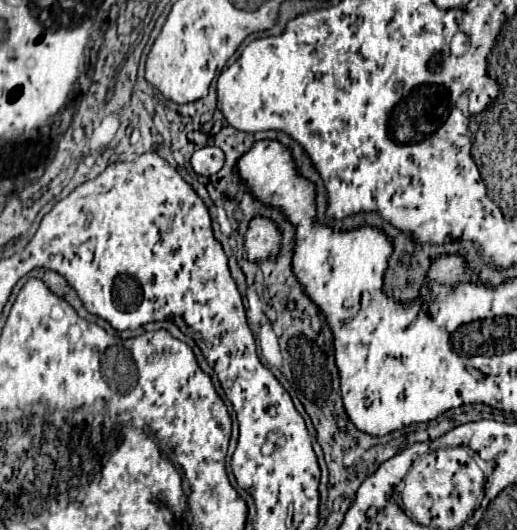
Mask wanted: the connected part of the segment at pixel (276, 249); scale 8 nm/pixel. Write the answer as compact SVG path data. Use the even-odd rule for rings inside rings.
M250 219L244 235L244 257L254 263L280 257L280 231L272 219Z

